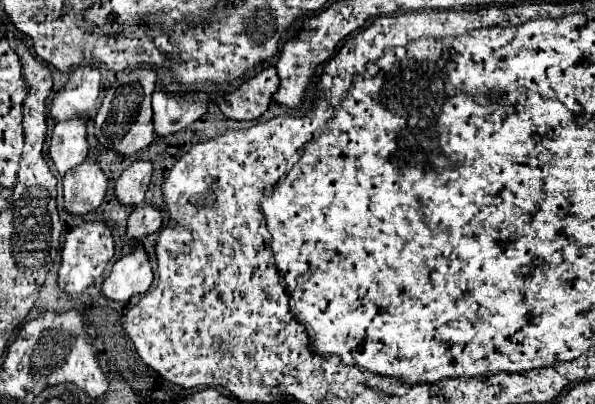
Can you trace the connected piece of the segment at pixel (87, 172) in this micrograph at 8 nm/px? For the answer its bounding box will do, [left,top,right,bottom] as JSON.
[62,160,108,214]

